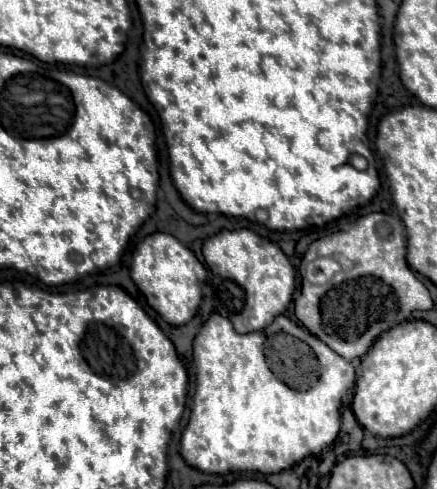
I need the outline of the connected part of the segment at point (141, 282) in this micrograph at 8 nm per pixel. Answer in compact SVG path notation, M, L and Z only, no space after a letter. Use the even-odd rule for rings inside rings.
M155 232L147 236L133 254L133 264L131 264L133 282L147 298L147 304L171 326L187 324L195 316L203 298L201 294L203 276L207 276L207 272L203 264L197 260L197 256L171 234Z

